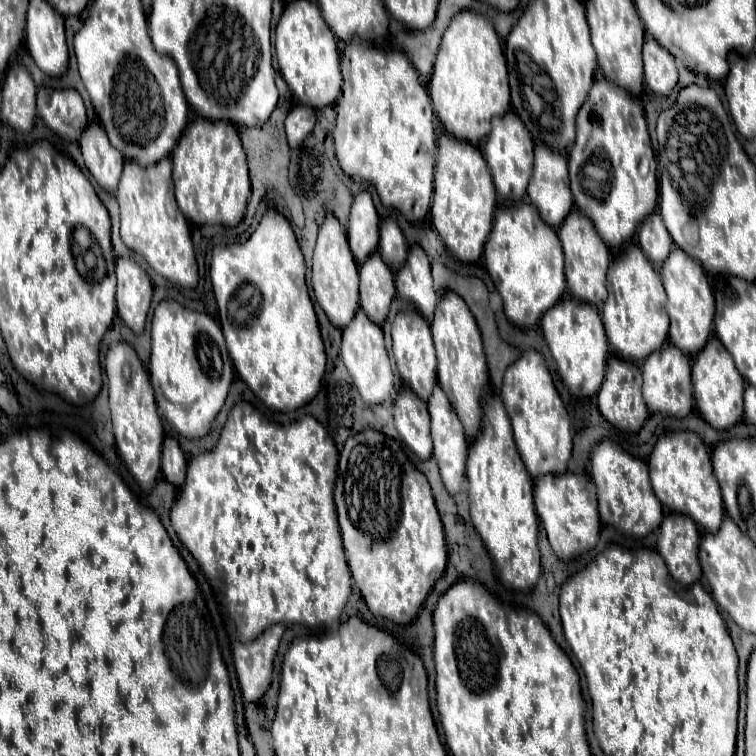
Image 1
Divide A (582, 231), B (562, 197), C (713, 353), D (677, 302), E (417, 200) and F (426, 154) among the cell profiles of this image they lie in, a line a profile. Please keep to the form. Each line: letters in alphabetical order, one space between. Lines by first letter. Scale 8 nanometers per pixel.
A
B
C
D
E F

